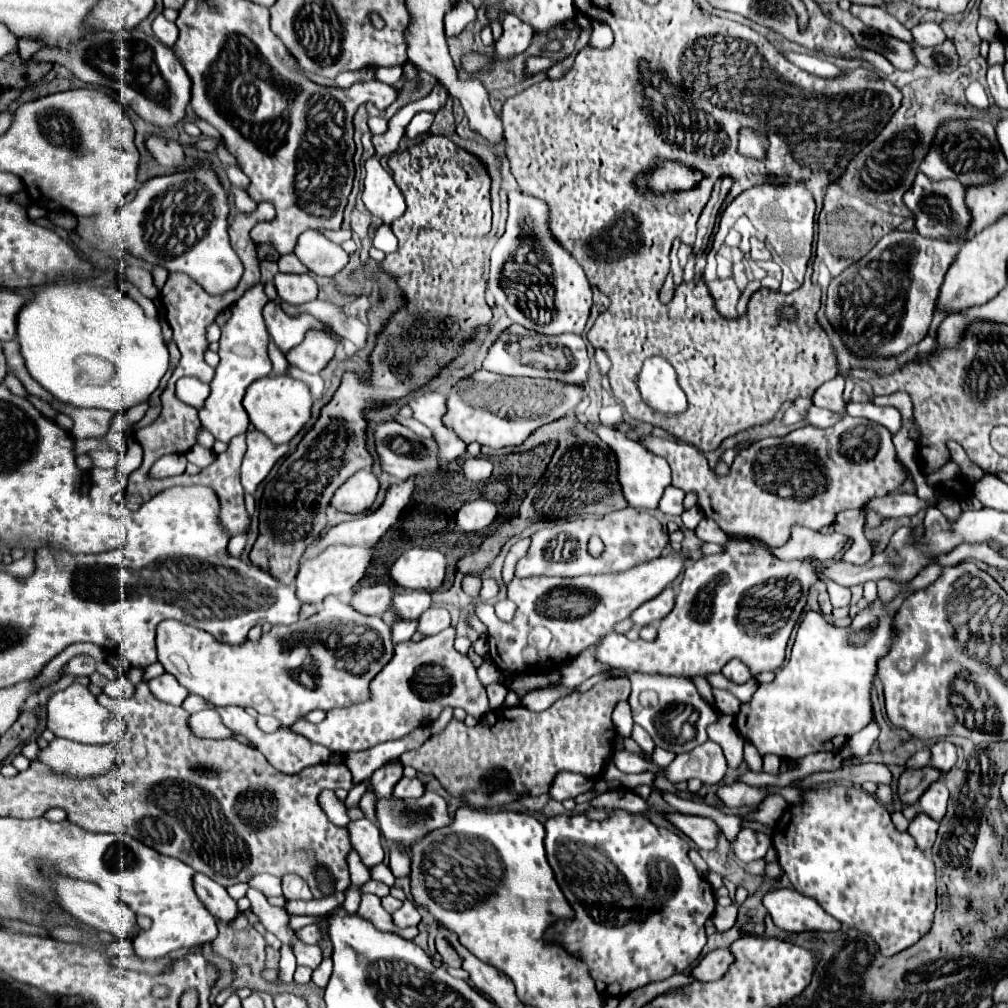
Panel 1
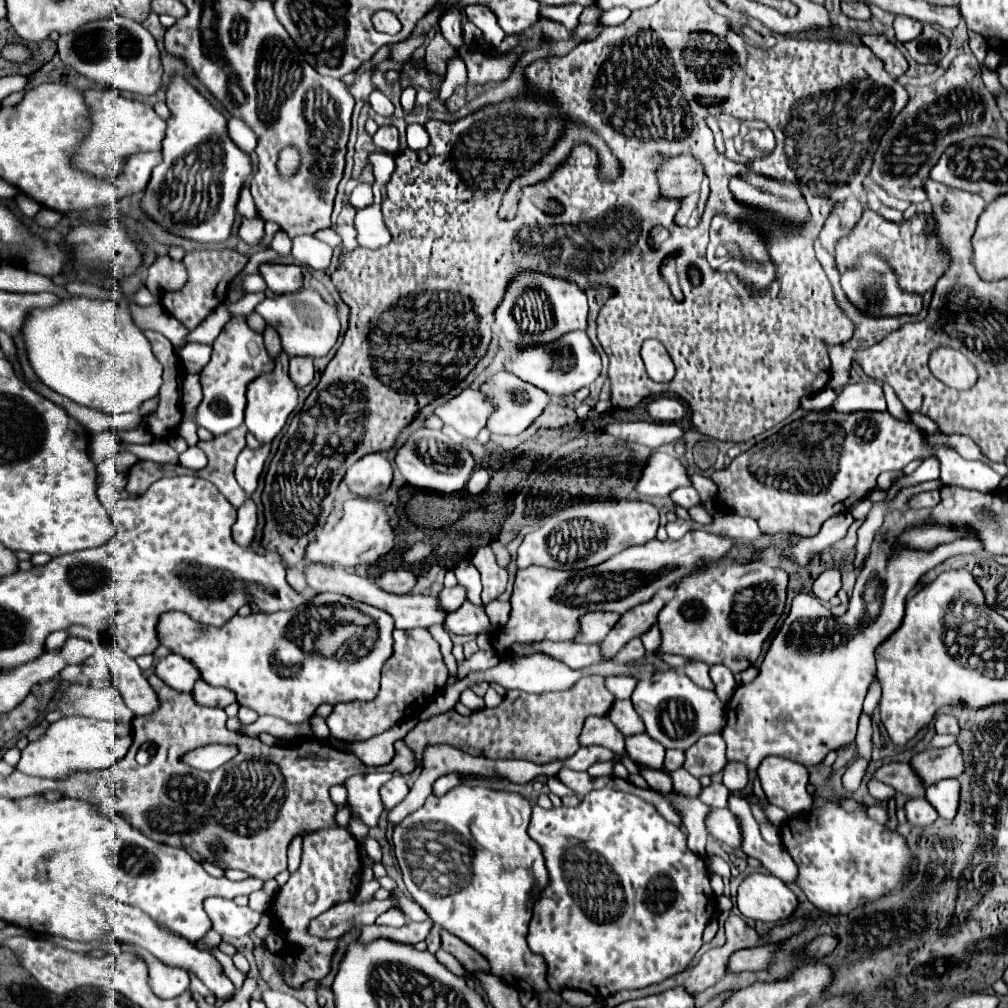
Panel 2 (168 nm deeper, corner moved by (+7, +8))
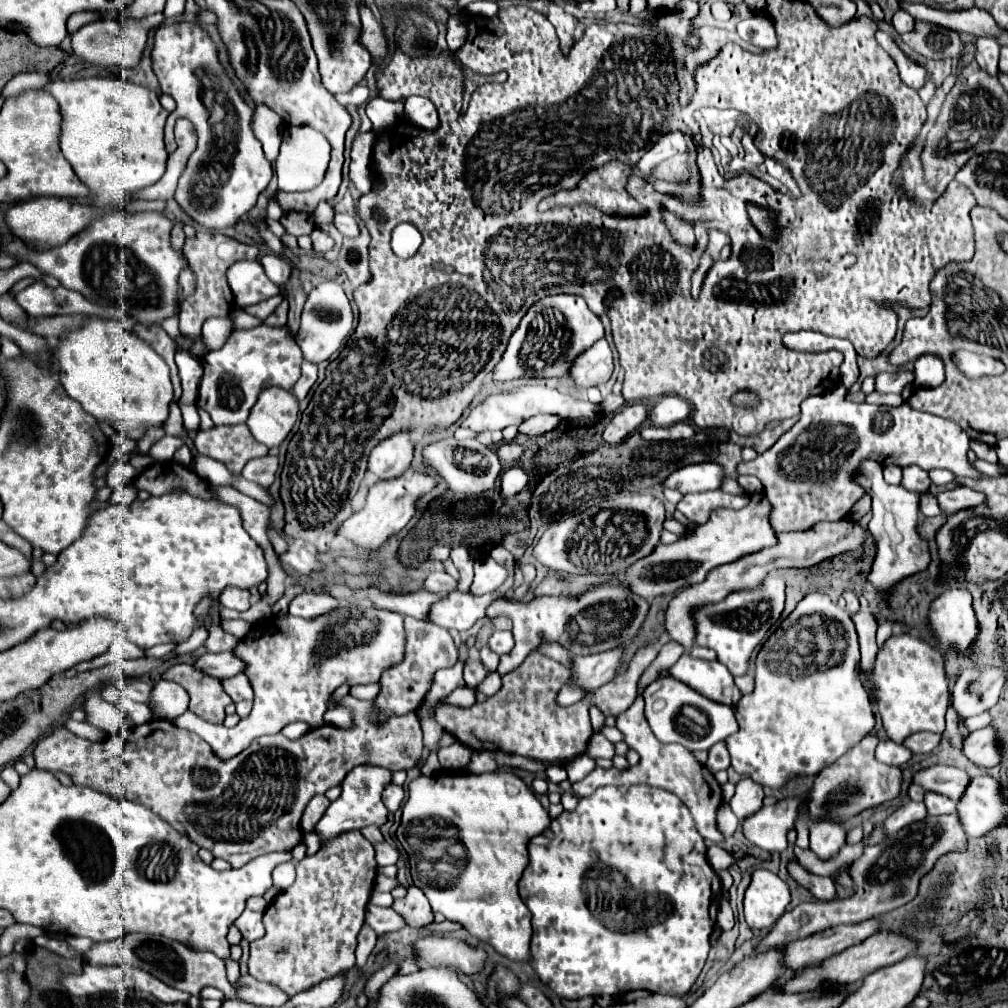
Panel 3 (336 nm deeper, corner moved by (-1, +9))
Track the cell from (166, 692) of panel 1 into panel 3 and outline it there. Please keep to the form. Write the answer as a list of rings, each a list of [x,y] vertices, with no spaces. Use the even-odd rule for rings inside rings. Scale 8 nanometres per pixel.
[[[206,653],[196,661],[196,667],[208,671],[210,675],[216,675],[218,679],[234,677],[246,671],[246,663],[234,653]]]

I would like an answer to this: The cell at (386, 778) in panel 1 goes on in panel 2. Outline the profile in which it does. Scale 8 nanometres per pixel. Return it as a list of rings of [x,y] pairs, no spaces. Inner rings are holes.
[[[372,772],[364,778],[350,778],[344,786],[348,790],[348,804],[352,812],[358,812],[360,818],[374,828],[378,824],[380,814],[384,812],[384,804],[380,798],[380,788],[392,778],[390,772]]]

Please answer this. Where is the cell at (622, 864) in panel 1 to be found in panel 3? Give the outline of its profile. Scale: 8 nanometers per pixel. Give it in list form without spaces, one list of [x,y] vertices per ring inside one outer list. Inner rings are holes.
[[[620,785],[620,787],[600,787],[588,799],[580,799],[578,807],[568,813],[564,811],[558,819],[550,823],[546,831],[530,839],[530,865],[518,881],[518,891],[522,901],[532,913],[532,939],[530,939],[530,967],[536,971],[540,981],[548,985],[558,997],[582,999],[596,995],[624,995],[634,989],[648,989],[660,995],[684,997],[696,983],[708,953],[710,953],[710,933],[716,927],[716,911],[720,903],[720,879],[706,859],[706,843],[696,831],[696,823],[688,807],[670,791],[648,787],[648,785]]]

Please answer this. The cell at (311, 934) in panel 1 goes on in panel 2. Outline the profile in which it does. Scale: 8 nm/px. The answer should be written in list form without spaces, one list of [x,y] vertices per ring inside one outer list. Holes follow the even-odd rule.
[[[390,896],[384,902],[374,900],[370,904],[342,902],[336,908],[326,910],[316,920],[312,920],[308,926],[308,934],[324,938],[324,940],[334,940],[334,938],[342,936],[344,932],[356,928],[358,924],[372,924],[382,912],[392,908],[392,904],[398,906],[394,896]]]

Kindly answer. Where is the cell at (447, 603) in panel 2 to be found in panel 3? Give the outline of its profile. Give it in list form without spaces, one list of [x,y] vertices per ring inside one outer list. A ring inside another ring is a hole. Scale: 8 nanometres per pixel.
[[[488,557],[484,561],[476,561],[474,571],[476,571],[476,577],[474,577],[474,583],[472,583],[470,591],[476,593],[476,595],[492,593],[508,579],[506,567],[496,563],[492,557]]]

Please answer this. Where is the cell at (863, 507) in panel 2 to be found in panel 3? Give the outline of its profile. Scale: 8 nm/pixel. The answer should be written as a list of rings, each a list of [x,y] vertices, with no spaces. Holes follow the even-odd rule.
[[[924,493],[922,499],[920,499],[920,513],[922,513],[924,517],[942,515],[942,509],[940,509],[940,505],[936,503],[936,497],[932,497],[930,493]]]

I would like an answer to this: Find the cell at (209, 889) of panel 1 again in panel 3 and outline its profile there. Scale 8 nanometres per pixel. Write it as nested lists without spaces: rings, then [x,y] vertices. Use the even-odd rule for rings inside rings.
[[[244,911],[236,921],[234,925],[242,931],[242,937],[246,941],[254,941],[254,939],[260,939],[264,935],[264,925],[262,925],[262,913],[254,913],[254,911]]]

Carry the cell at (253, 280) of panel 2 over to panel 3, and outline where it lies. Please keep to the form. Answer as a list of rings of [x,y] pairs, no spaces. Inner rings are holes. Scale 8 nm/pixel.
[[[258,259],[254,261],[236,261],[228,271],[228,285],[234,293],[234,301],[238,307],[256,305],[260,301],[266,301],[274,295],[280,295],[280,287],[272,283],[264,267]]]

